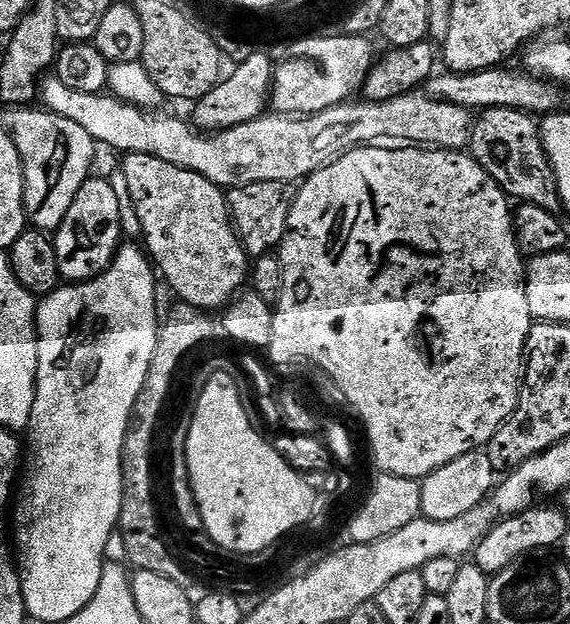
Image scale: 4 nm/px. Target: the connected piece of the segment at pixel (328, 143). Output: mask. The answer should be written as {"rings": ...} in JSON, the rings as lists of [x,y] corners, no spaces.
{"rings":[[[47,75],[42,78],[41,84],[37,89],[37,97],[41,102],[42,108],[48,113],[56,113],[61,115],[65,119],[73,119],[73,123],[79,124],[80,127],[85,127],[85,131],[89,131],[89,135],[100,146],[108,145],[111,149],[116,149],[119,155],[126,155],[128,153],[140,153],[141,155],[153,155],[157,159],[165,159],[165,163],[173,163],[177,167],[185,167],[186,169],[192,169],[197,171],[197,175],[205,175],[205,179],[209,179],[214,185],[220,187],[234,187],[237,185],[248,185],[249,183],[273,183],[274,181],[285,181],[288,183],[299,183],[304,179],[313,176],[316,173],[318,167],[315,165],[315,161],[323,161],[330,163],[337,157],[342,157],[343,154],[349,152],[351,149],[378,149],[386,146],[388,143],[406,143],[411,147],[434,147],[437,149],[445,149],[448,151],[463,151],[468,148],[471,139],[471,126],[473,124],[472,110],[467,109],[464,106],[457,103],[449,103],[448,101],[438,101],[436,97],[427,96],[423,91],[412,91],[409,93],[402,93],[400,97],[394,97],[388,101],[368,101],[366,99],[348,100],[342,105],[334,105],[329,107],[325,111],[320,113],[304,113],[302,115],[292,115],[289,113],[277,113],[274,111],[268,112],[262,117],[253,119],[249,123],[241,123],[237,127],[232,129],[225,129],[219,132],[203,132],[196,131],[190,124],[187,125],[179,117],[154,117],[154,112],[148,111],[146,108],[138,105],[128,105],[124,102],[118,101],[113,96],[108,95],[106,92],[102,93],[86,93],[85,91],[73,91],[73,87],[65,87],[65,83],[61,83],[61,79],[54,75]]]}

